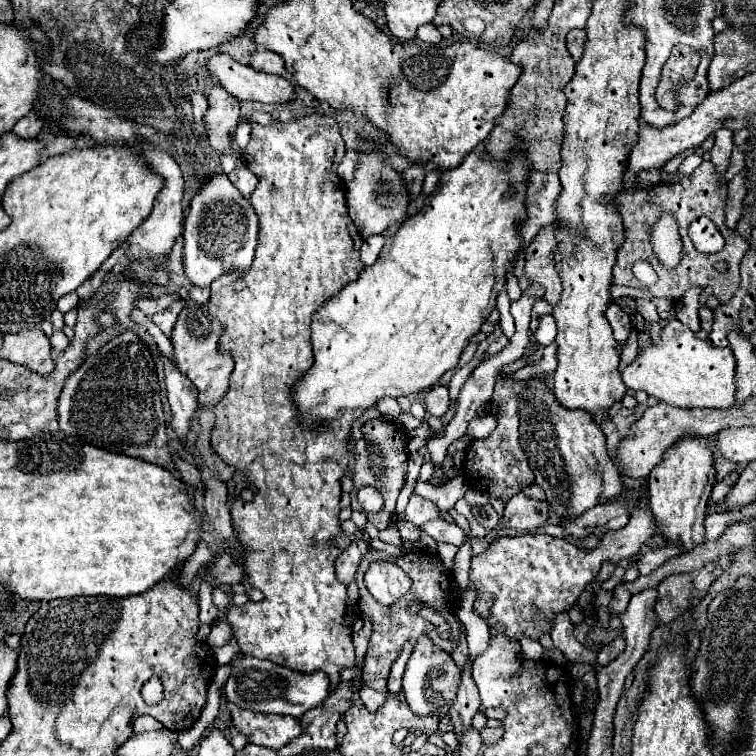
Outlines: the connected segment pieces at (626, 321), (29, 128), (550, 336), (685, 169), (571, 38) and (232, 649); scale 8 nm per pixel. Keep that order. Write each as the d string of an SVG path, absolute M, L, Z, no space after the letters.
M618 304L608 306L608 322L614 330L614 338L618 342L626 342L630 330L632 330L632 324L630 324L630 316Z
M30 112L28 116L24 116L24 118L20 118L20 120L16 122L16 126L14 126L12 132L14 132L18 138L22 138L22 140L32 140L32 138L36 138L36 134L40 132L40 128L42 128L42 122L40 122L38 112Z
M550 314L540 316L540 320L538 320L538 330L536 330L536 340L538 340L542 346L548 346L548 344L554 342L554 336L556 336L554 316L550 316Z
M692 154L692 156L688 156L688 158L684 160L684 164L678 168L678 172L680 172L680 174L692 174L700 164L702 164L702 156Z
M570 30L568 36L566 36L566 46L568 46L568 52L570 56L578 62L580 56L582 56L582 44L586 40L586 32L584 30Z
M226 644L224 648L214 648L214 660L216 660L216 666L228 664L228 662L234 658L236 650L238 650L238 644Z

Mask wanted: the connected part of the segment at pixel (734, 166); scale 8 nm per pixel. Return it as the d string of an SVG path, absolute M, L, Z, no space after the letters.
M734 146L731 154L731 162L726 172L724 173L724 178L726 181L731 181L736 174L741 172L745 167L744 155L739 150L738 146Z

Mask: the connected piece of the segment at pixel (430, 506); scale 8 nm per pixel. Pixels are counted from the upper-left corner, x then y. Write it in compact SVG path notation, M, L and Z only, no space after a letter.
M414 494L410 496L410 502L406 506L406 512L404 512L404 520L410 520L414 522L416 526L428 522L428 520L434 520L434 518L442 518L438 506L430 500L424 500L424 498L414 498Z

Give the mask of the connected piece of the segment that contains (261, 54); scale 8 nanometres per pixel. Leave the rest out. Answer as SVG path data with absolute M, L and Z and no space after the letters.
M258 48L252 56L250 56L250 66L254 70L260 72L268 72L268 74L284 74L284 60L270 50Z

